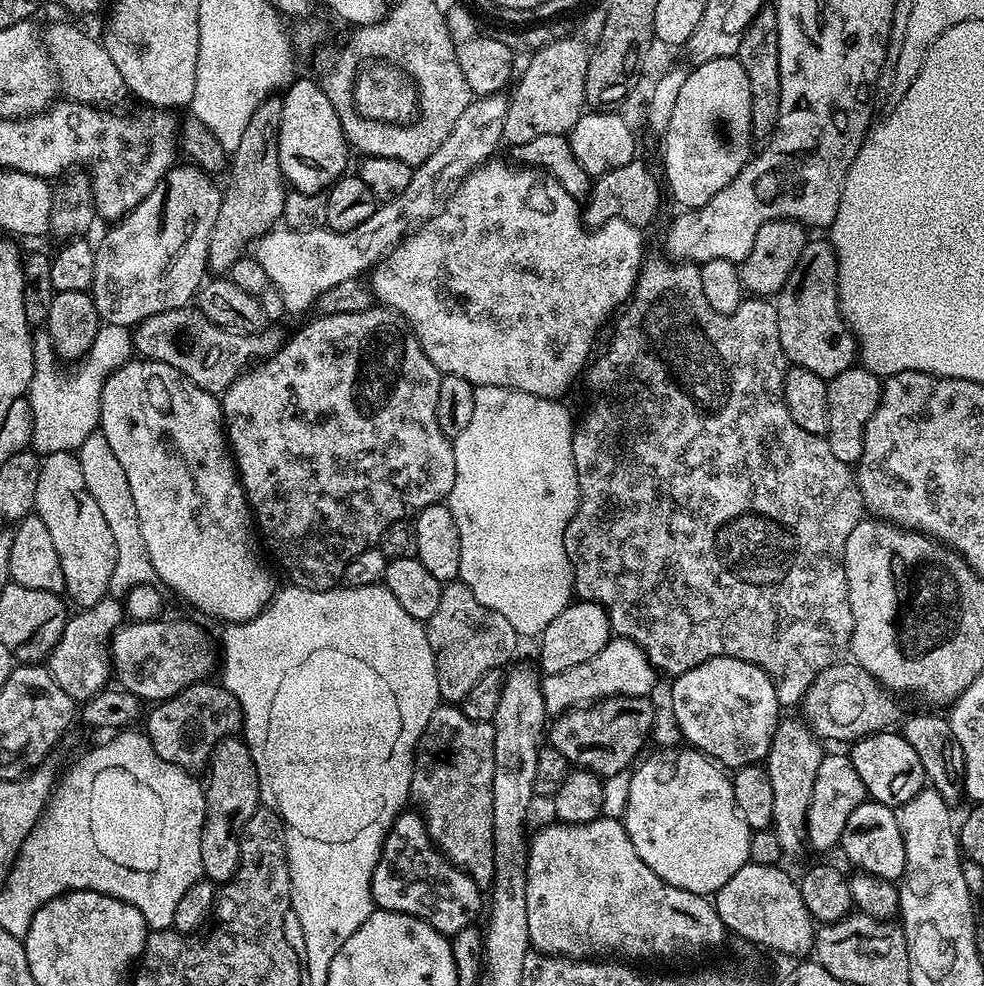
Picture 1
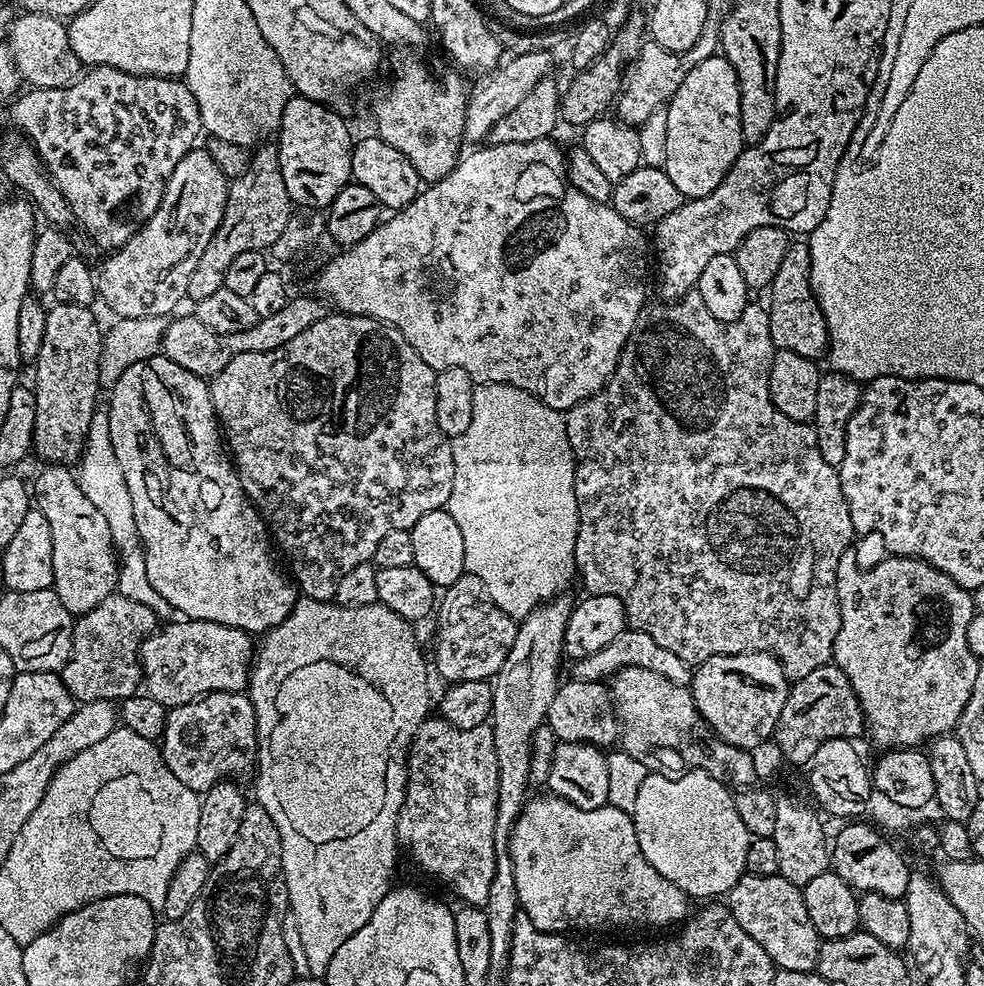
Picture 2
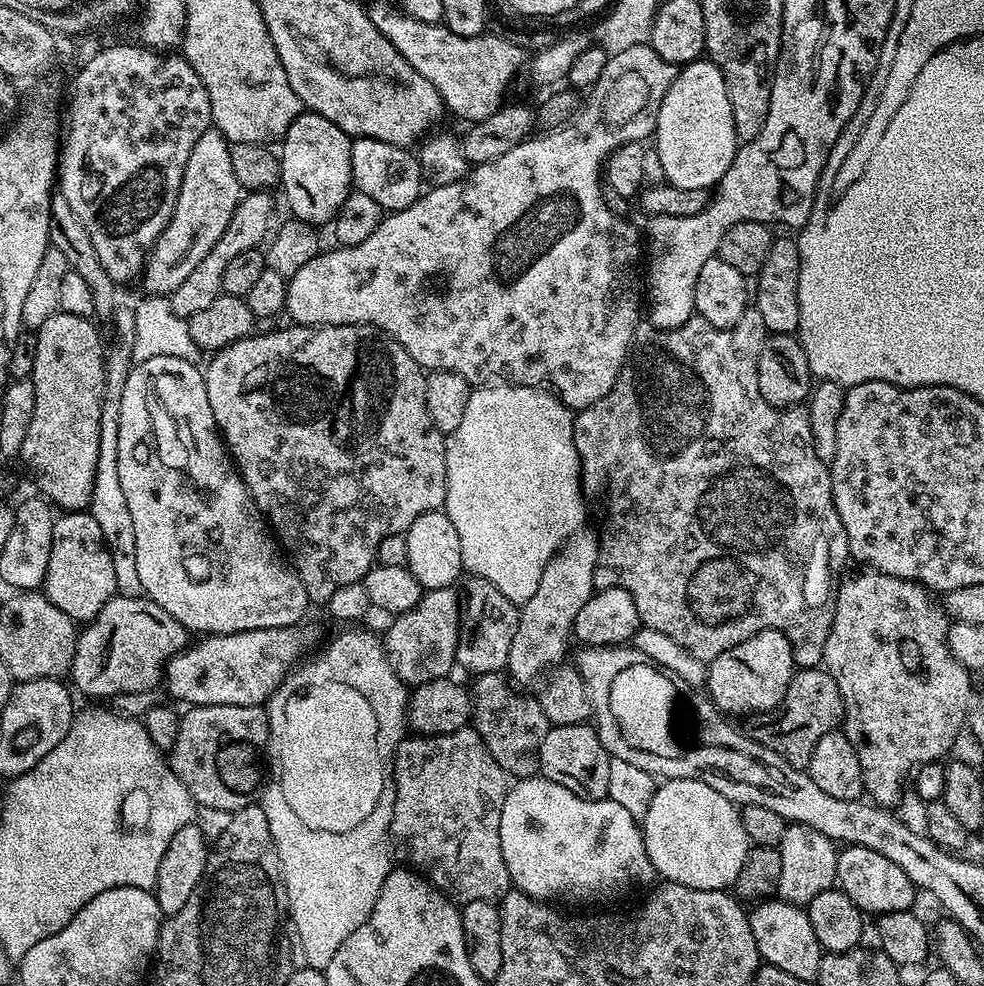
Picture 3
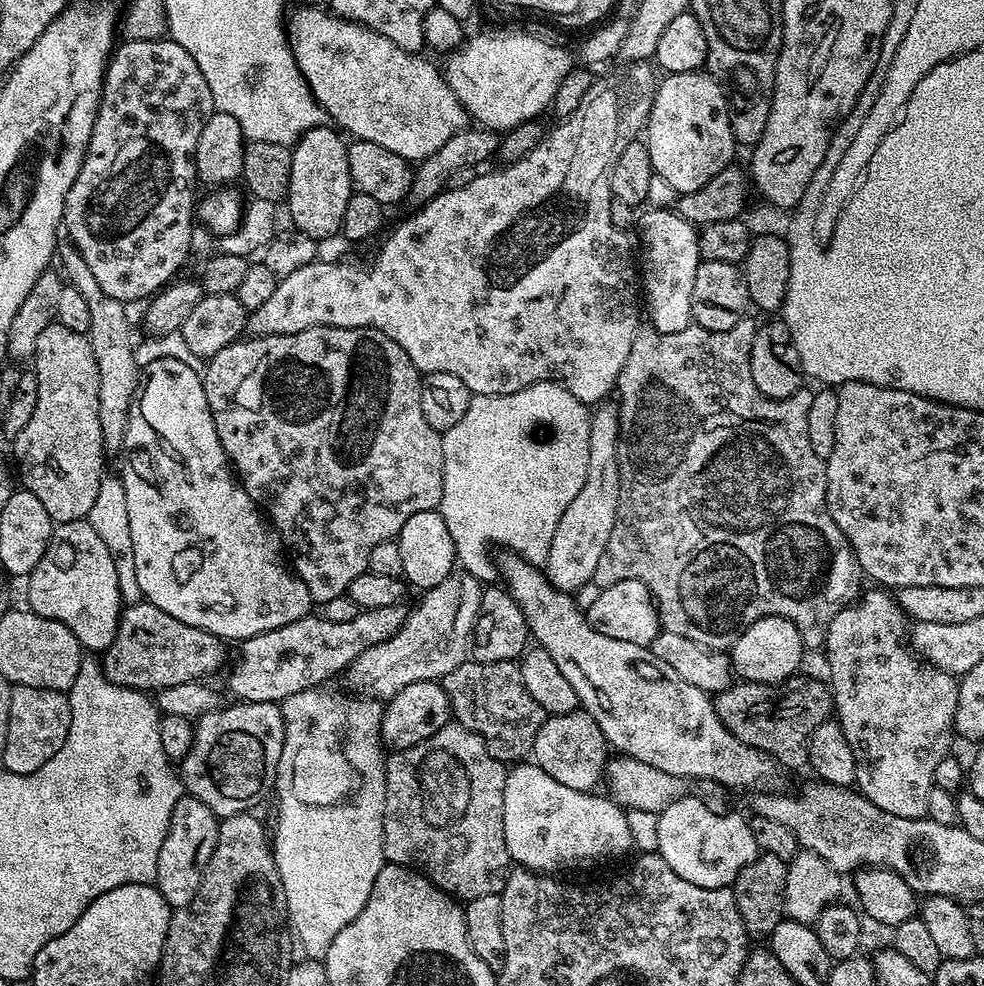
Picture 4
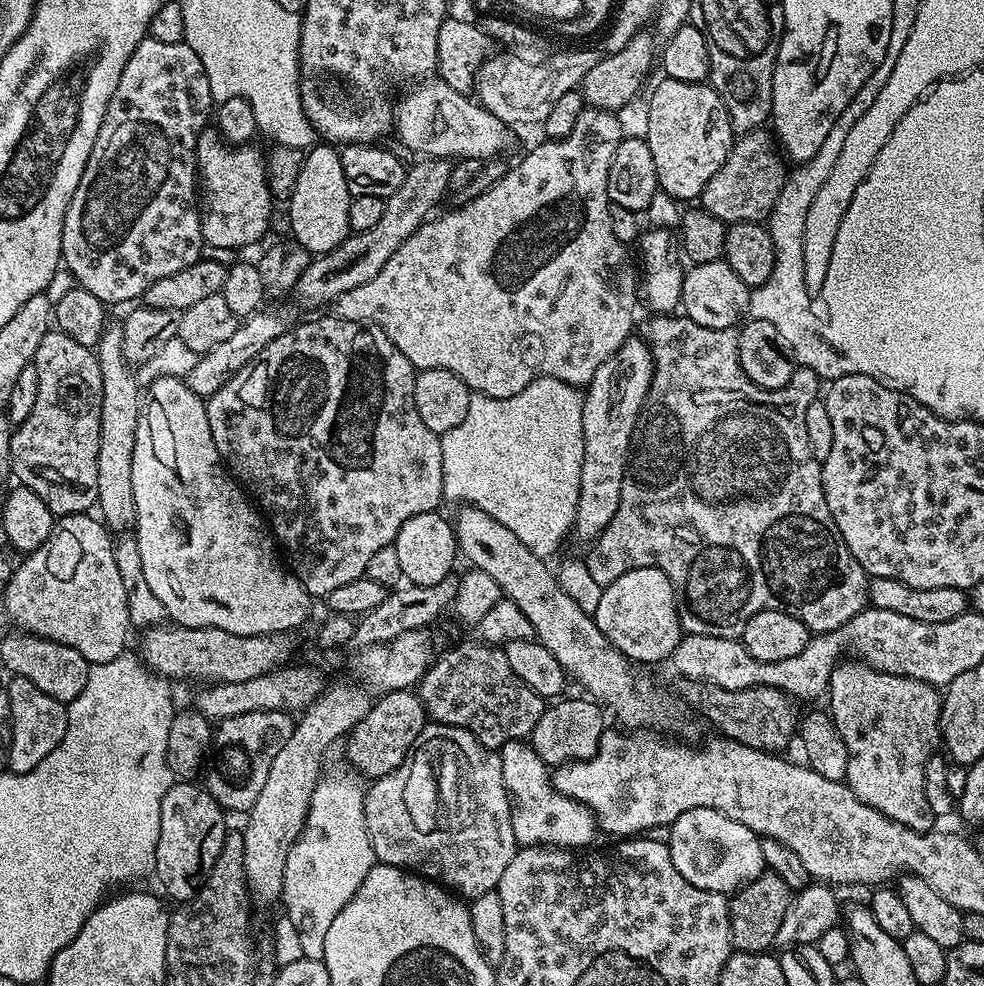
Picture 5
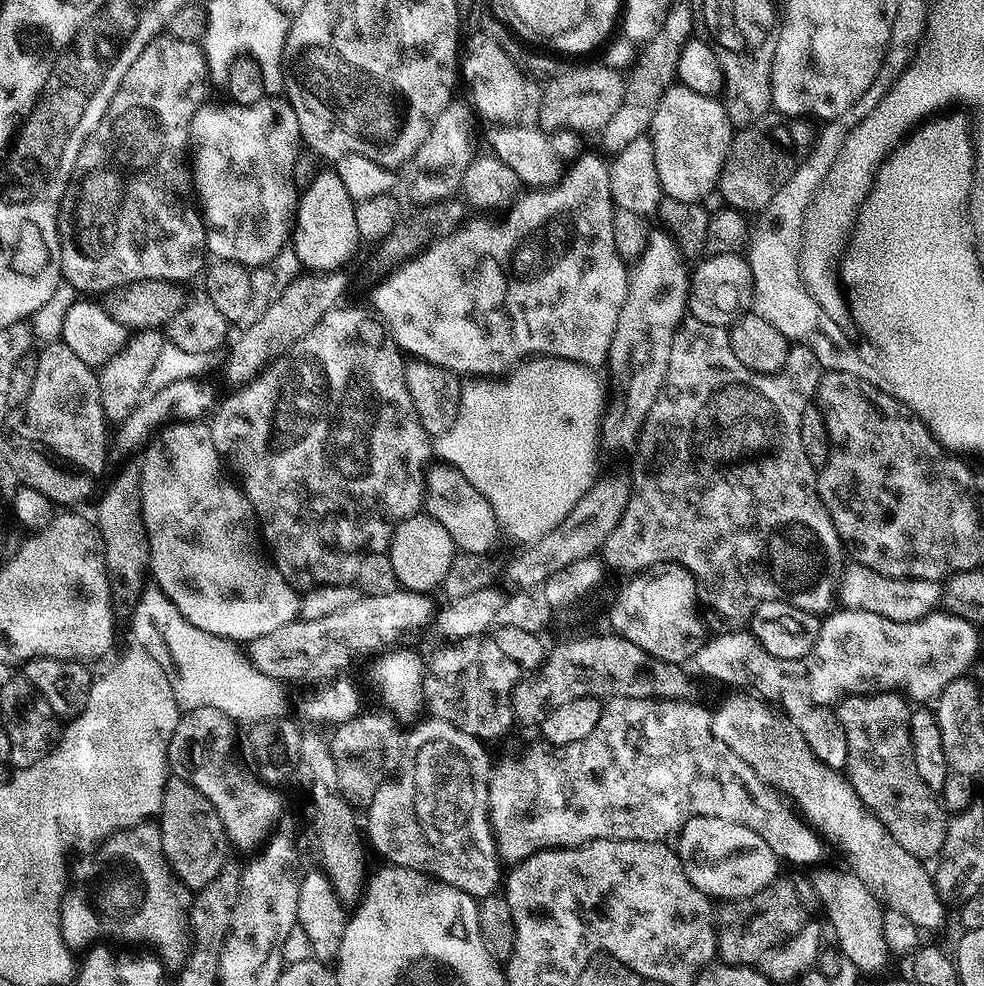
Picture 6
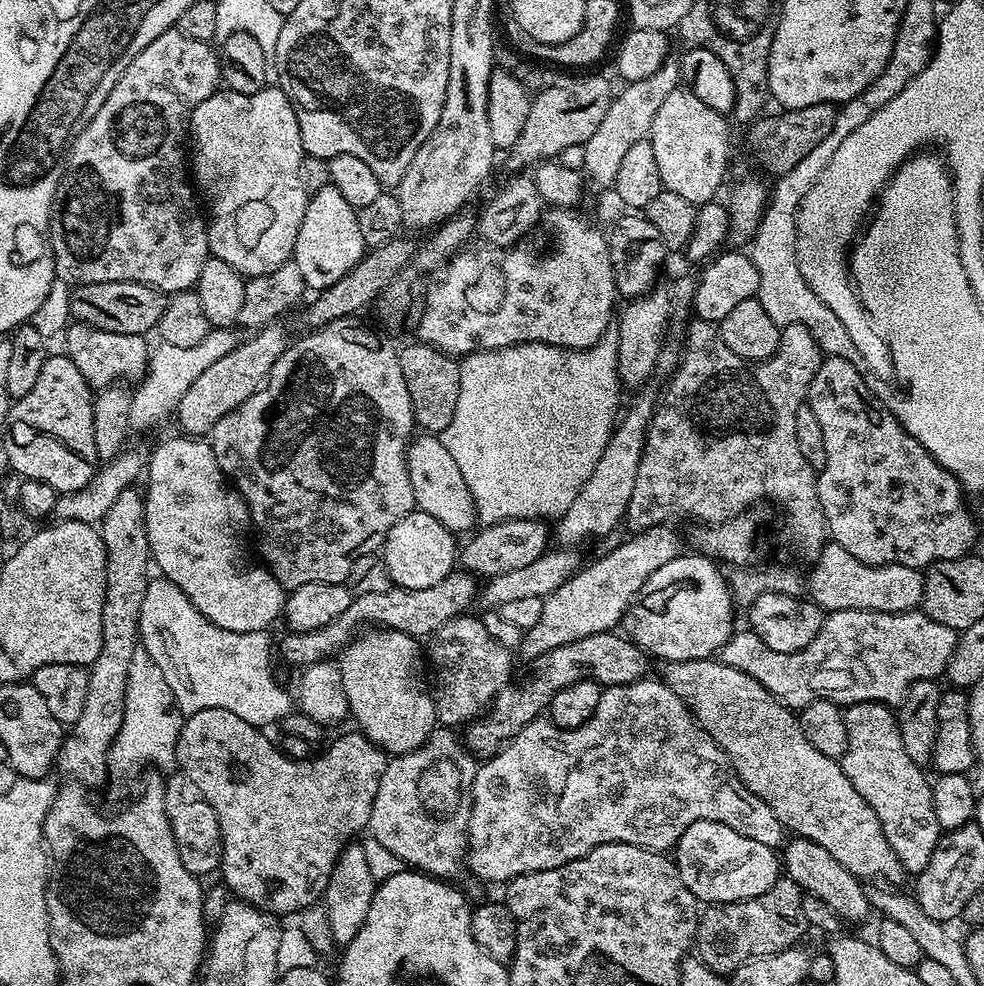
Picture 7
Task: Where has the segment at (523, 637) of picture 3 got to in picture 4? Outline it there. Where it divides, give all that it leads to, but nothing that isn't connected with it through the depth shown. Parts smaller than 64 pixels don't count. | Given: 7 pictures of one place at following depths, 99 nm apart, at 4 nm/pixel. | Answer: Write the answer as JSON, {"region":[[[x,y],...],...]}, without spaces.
{"region":[[[601,403],[591,413],[590,462],[586,462],[586,482],[582,482],[582,490],[578,490],[574,502],[566,506],[566,514],[562,514],[558,527],[554,529],[554,538],[550,538],[550,550],[542,565],[542,571],[549,582],[569,594],[575,593],[575,588],[592,584],[594,570],[598,570],[598,561],[602,558],[602,550],[606,550],[606,542],[610,542],[610,530],[614,530],[620,505],[620,410],[615,403],[608,403]]]}

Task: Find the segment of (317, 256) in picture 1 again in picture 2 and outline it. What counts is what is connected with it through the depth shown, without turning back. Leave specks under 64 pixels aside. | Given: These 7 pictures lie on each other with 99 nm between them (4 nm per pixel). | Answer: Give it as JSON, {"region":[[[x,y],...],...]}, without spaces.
{"region":[[[541,50],[539,52],[517,52],[509,55],[509,60],[507,57],[503,63],[493,68],[481,79],[484,81],[477,86],[475,91],[472,90],[468,97],[466,126],[464,127],[465,141],[487,141],[492,127],[502,118],[506,118],[506,114],[510,114],[510,110],[517,108],[518,102],[522,102],[522,98],[526,98],[526,94],[530,94],[530,90],[534,90],[534,86],[538,86],[538,82],[551,73],[548,72],[552,68],[550,53],[551,51]]]}

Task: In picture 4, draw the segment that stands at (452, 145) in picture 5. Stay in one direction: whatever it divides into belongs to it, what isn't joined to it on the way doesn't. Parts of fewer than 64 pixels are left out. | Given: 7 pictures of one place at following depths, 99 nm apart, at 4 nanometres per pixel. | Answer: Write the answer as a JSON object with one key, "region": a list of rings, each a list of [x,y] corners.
{"region":[[[327,7],[324,8],[300,8],[293,16],[291,13],[286,20],[286,31],[298,70],[337,129],[357,140],[378,142],[378,146],[409,162],[419,162],[442,150],[442,145],[450,142],[454,134],[469,127],[468,112],[439,67],[436,69],[430,61],[423,60],[423,55],[402,50],[390,42],[390,38],[370,30],[365,24],[344,20]]]}

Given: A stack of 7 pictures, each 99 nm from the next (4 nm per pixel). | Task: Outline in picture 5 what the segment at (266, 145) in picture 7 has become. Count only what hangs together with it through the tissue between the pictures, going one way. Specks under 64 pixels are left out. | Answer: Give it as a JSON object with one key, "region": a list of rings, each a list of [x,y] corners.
{"region":[[[209,126],[201,132],[196,147],[196,167],[198,180],[202,185],[202,208],[200,229],[204,243],[212,248],[244,248],[264,236],[268,228],[268,219],[272,216],[274,197],[268,188],[268,176],[265,168],[265,153],[260,153],[253,146],[233,146],[220,138],[215,127]]]}

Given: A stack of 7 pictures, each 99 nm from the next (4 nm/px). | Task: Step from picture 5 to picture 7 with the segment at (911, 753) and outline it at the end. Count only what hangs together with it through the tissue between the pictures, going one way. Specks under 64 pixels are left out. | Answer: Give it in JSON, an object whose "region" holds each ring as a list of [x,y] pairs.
{"region":[[[878,702],[849,704],[843,709],[843,713],[848,739],[842,757],[842,767],[846,778],[850,778],[854,790],[858,790],[862,798],[866,798],[870,810],[878,814],[882,834],[886,834],[886,842],[890,842],[890,850],[894,850],[894,854],[900,859],[900,865],[903,866],[905,873],[920,873],[934,854],[936,843],[940,841],[942,835],[938,817],[934,814],[934,798],[929,777],[924,777],[925,769],[915,764],[910,754],[906,754],[906,746],[902,746],[900,721],[897,713],[889,705]]]}

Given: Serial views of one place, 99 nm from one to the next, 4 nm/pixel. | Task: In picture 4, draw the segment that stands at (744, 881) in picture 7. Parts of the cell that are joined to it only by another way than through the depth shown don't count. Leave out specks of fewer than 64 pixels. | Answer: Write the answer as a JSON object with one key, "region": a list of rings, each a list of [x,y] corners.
{"region":[[[686,794],[655,817],[655,851],[666,858],[670,870],[686,882],[703,888],[727,888],[751,860],[756,859],[758,849],[748,820],[736,812],[715,812],[704,800]]]}

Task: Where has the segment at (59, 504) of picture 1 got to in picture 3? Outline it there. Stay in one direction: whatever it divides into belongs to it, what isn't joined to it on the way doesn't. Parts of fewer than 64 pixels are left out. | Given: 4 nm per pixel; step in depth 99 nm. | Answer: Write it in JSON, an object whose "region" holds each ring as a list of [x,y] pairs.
{"region":[[[91,511],[64,512],[56,516],[50,566],[46,566],[42,591],[62,614],[77,622],[92,621],[106,602],[117,595],[114,562]]]}

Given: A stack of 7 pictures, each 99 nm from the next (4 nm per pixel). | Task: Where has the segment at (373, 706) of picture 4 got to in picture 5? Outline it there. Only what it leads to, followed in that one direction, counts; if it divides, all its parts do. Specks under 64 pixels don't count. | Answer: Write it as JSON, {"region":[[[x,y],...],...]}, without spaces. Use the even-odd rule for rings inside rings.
{"region":[[[351,766],[325,771],[313,791],[304,828],[286,858],[283,911],[298,930],[303,959],[323,960],[326,933],[377,863],[366,826],[366,784]],[[364,783],[364,784],[363,784]]]}

